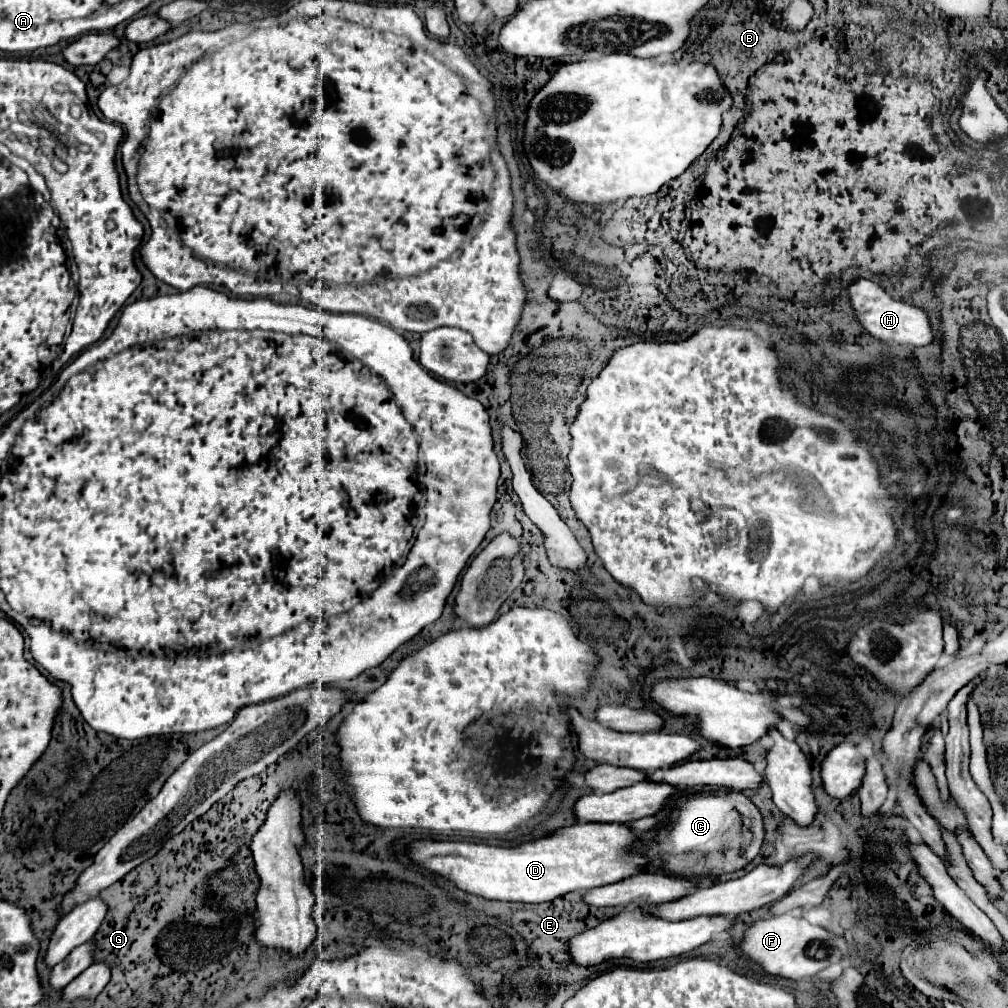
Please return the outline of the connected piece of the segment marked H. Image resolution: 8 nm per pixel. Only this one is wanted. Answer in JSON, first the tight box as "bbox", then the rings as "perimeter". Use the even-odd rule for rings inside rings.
{"bbox":[847,279,933,345],"perimeter":[[[855,279],[847,287],[847,297],[849,305],[853,309],[855,321],[877,341],[887,343],[887,345],[927,345],[933,339],[933,329],[929,325],[929,317],[925,315],[923,309],[913,307],[909,303],[903,303],[901,299],[889,297],[877,283],[869,279]]]}

